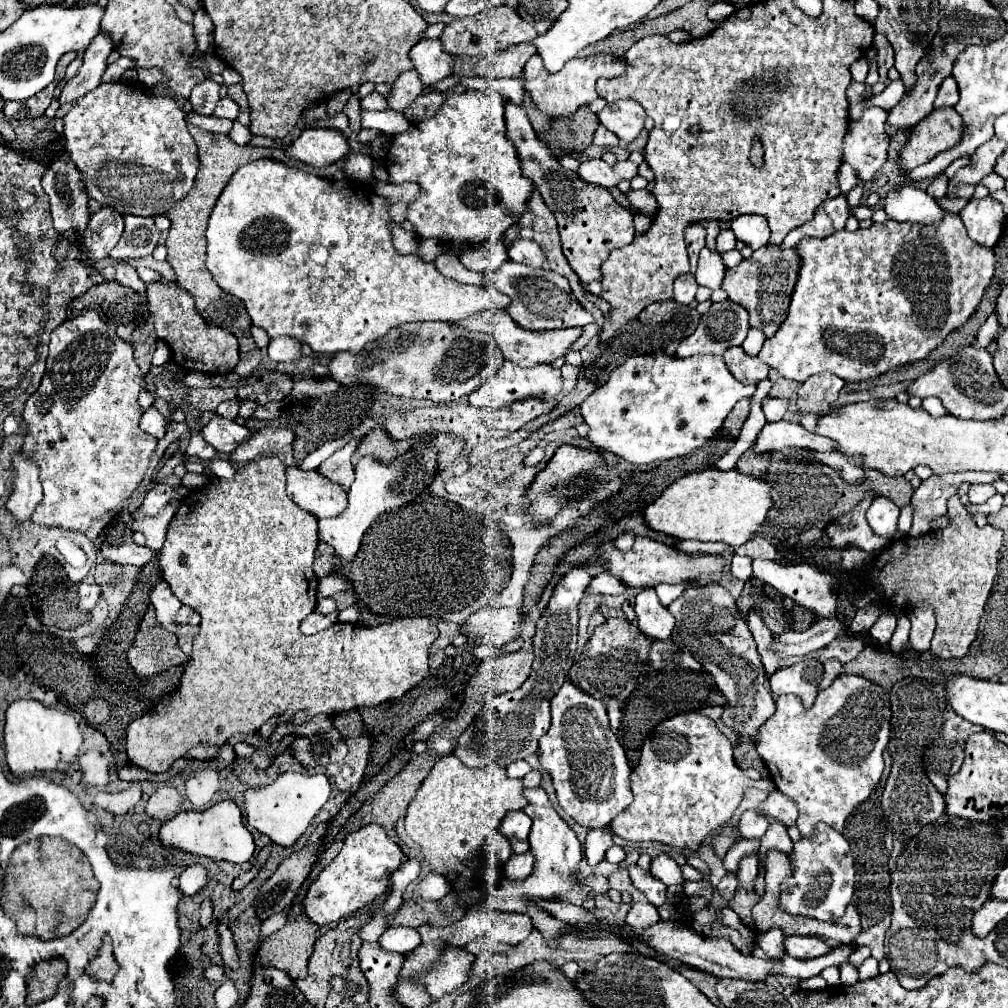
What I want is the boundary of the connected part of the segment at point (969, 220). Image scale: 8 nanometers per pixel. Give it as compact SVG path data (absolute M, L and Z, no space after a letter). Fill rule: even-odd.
M992 197L984 199L970 199L968 205L958 213L968 237L984 247L994 247L998 237L1002 235L1000 221L1004 219L1002 205Z

